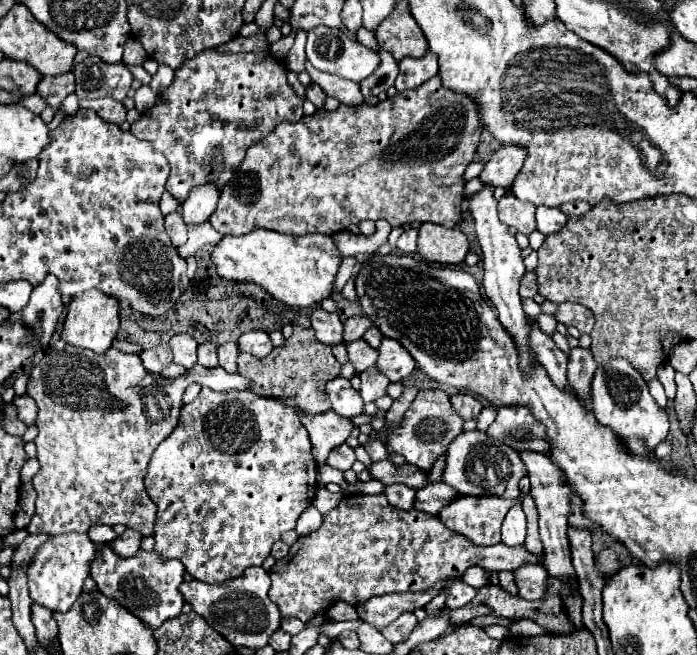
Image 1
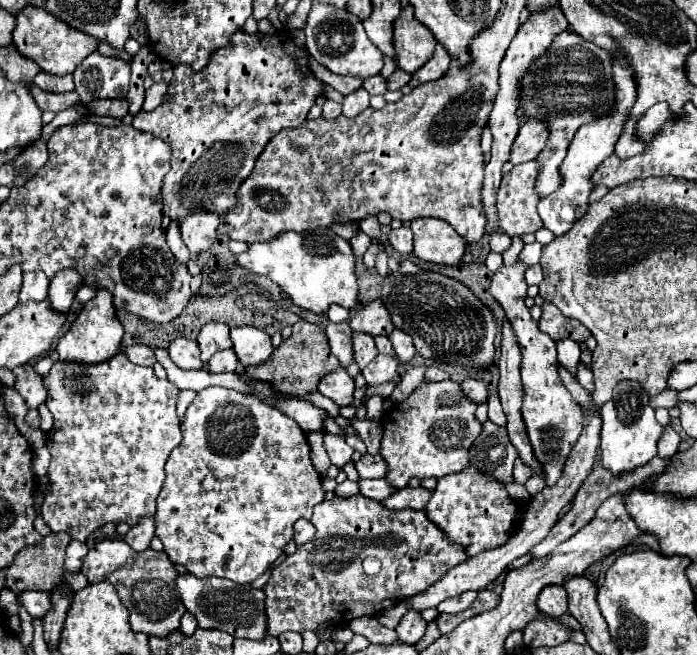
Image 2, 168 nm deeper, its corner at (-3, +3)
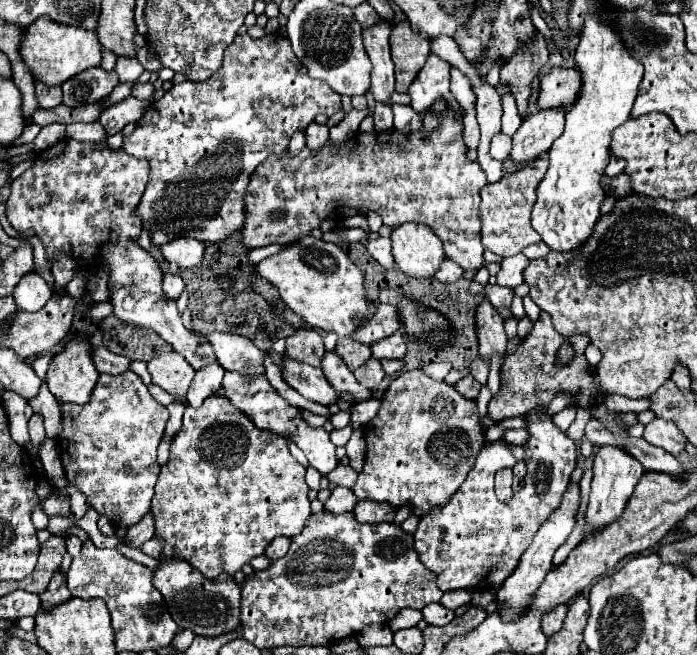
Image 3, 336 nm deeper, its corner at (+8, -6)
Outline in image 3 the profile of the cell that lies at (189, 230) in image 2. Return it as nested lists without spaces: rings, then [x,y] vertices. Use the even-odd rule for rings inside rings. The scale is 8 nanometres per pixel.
[[[176,238],[172,242],[166,242],[160,250],[168,262],[178,264],[180,268],[194,268],[202,262],[204,248],[206,244],[196,238]]]

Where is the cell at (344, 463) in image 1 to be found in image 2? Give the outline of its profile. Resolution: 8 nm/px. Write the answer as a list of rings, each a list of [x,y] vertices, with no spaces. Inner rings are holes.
[[[325,433],[325,435],[323,435],[323,445],[325,445],[327,453],[329,453],[331,463],[337,465],[337,467],[343,467],[343,465],[349,463],[351,457],[353,457],[353,449],[345,443],[343,435]]]

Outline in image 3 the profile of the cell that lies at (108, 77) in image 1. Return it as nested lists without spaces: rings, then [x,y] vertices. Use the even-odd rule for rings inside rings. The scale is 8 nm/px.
[[[98,66],[82,70],[80,74],[62,84],[64,104],[76,108],[98,102],[106,98],[116,84],[118,84],[118,74],[114,70],[104,70]]]

